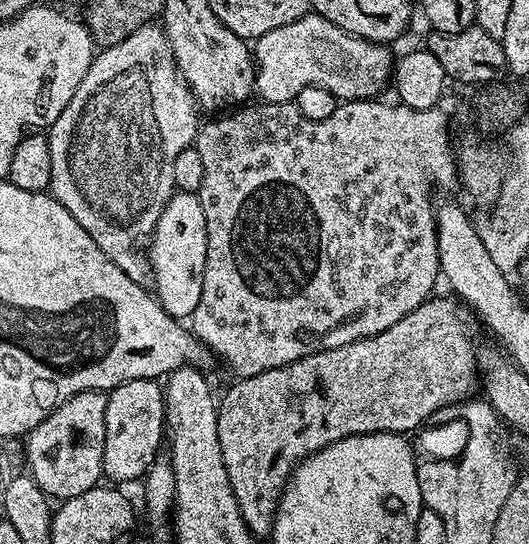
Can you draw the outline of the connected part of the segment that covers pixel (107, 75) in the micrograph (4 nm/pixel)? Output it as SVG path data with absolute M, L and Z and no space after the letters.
M153 23L138 27L138 31L134 31L126 39L122 39L122 43L114 43L114 47L100 49L95 54L90 71L86 71L86 79L82 79L78 91L74 91L74 99L70 99L70 103L66 103L62 115L58 115L58 119L46 133L50 147L50 163L52 164L50 171L51 196L55 197L58 203L62 203L62 207L66 207L66 211L70 211L70 215L74 215L74 219L78 219L80 226L87 231L90 239L94 239L94 243L98 243L98 247L102 247L105 255L118 267L122 267L122 271L126 271L126 275L130 275L130 279L134 279L134 283L139 285L147 286L150 281L146 246L149 244L153 231L156 230L156 224L166 203L172 198L176 189L174 159L178 159L178 155L182 151L193 148L198 128L196 113L198 114L197 102L191 90L188 89L187 83L180 76L175 59L172 57L171 48L168 46L167 35L159 24Z

